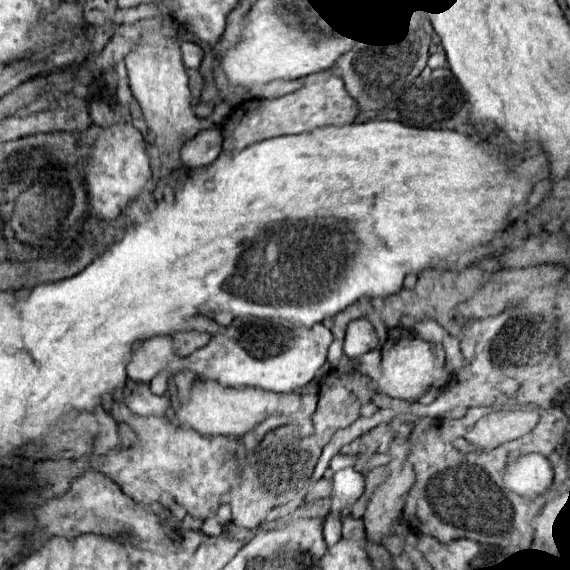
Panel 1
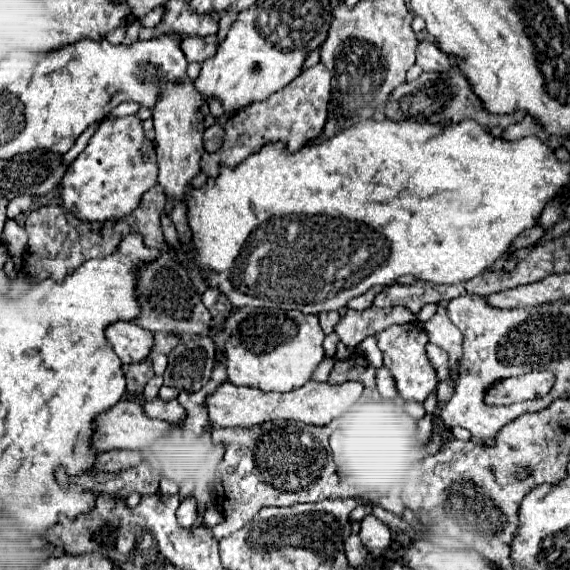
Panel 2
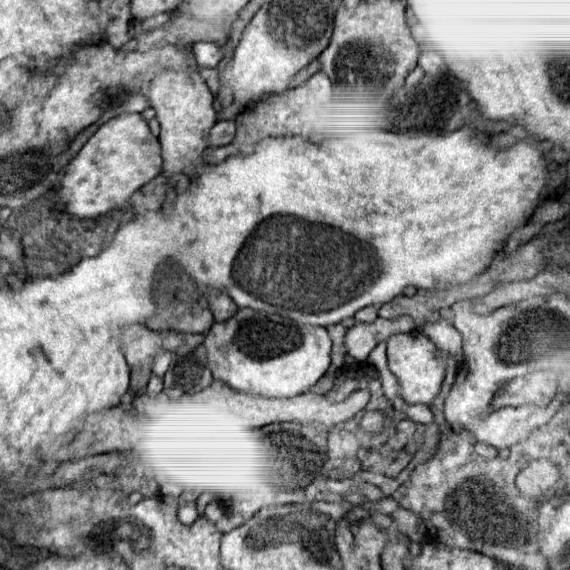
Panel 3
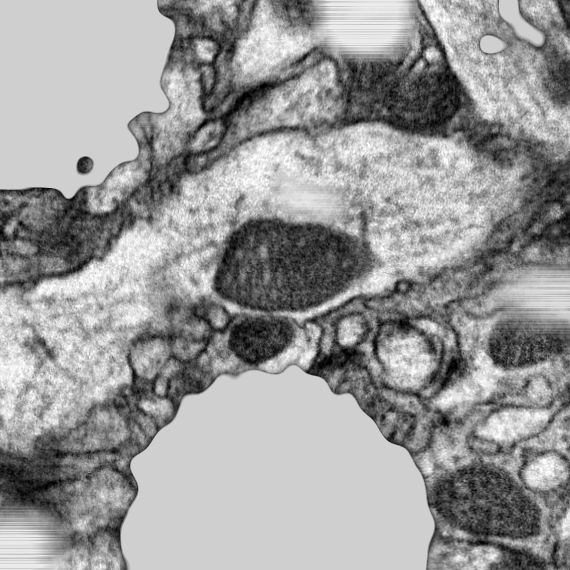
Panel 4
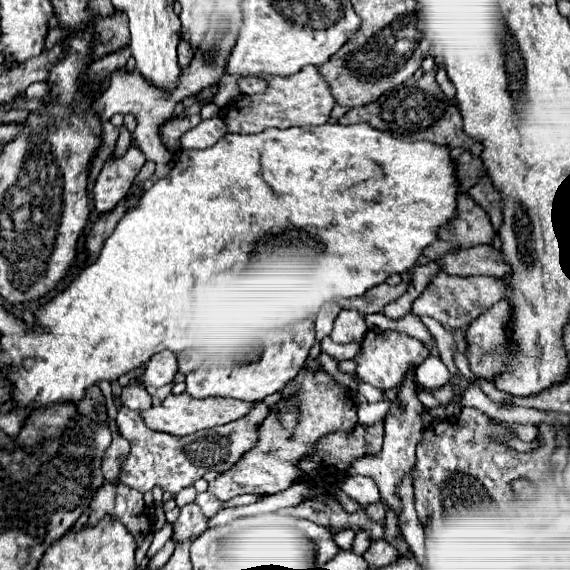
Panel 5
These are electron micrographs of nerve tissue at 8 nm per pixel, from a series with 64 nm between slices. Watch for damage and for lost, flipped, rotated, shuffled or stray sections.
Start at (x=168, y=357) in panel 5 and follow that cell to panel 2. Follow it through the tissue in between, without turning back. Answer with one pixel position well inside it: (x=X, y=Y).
(x=133, y=345)

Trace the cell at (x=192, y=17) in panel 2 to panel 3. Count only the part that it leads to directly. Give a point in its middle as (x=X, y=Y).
(x=181, y=30)

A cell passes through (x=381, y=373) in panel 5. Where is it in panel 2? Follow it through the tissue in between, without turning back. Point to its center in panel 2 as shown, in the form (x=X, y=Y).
(x=403, y=347)

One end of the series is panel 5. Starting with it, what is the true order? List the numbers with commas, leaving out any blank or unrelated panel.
5, 1, 4, 3, 2

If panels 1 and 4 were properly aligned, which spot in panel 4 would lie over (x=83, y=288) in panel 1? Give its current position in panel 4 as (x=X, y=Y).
(x=86, y=282)

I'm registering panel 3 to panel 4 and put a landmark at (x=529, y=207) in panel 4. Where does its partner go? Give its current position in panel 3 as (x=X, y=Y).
(x=527, y=206)

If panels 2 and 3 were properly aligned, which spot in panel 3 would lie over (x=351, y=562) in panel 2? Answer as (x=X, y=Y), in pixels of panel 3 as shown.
(x=347, y=563)

